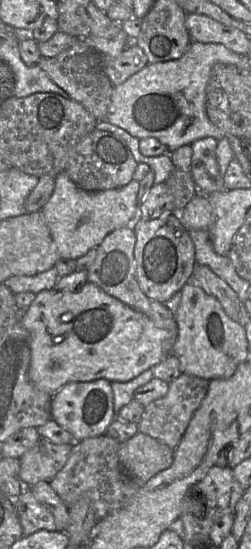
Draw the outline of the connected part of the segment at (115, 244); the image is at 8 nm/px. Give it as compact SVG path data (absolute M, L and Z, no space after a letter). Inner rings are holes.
M123 227L110 232L96 248L97 256L86 271L87 280L100 287L108 295L148 316L155 325L165 332L164 358L173 354L173 346L178 335L174 311L165 304L148 298L140 289L137 275L134 248L136 236L132 227Z

